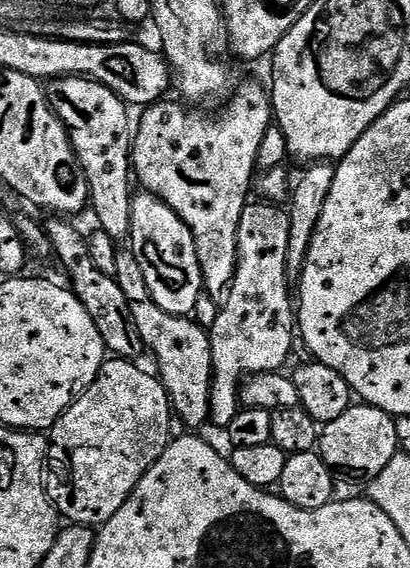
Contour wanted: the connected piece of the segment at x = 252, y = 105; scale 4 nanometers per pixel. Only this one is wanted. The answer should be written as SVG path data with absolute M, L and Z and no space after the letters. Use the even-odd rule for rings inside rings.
M250 80L234 92L226 109L213 120L202 112L189 112L187 105L159 102L145 109L139 130L132 136L132 172L142 183L141 187L163 200L192 230L196 242L196 254L200 258L205 295L223 305L237 270L237 232L241 212L248 203L246 195L256 180L256 165L260 154L260 142L272 125L272 96Z

